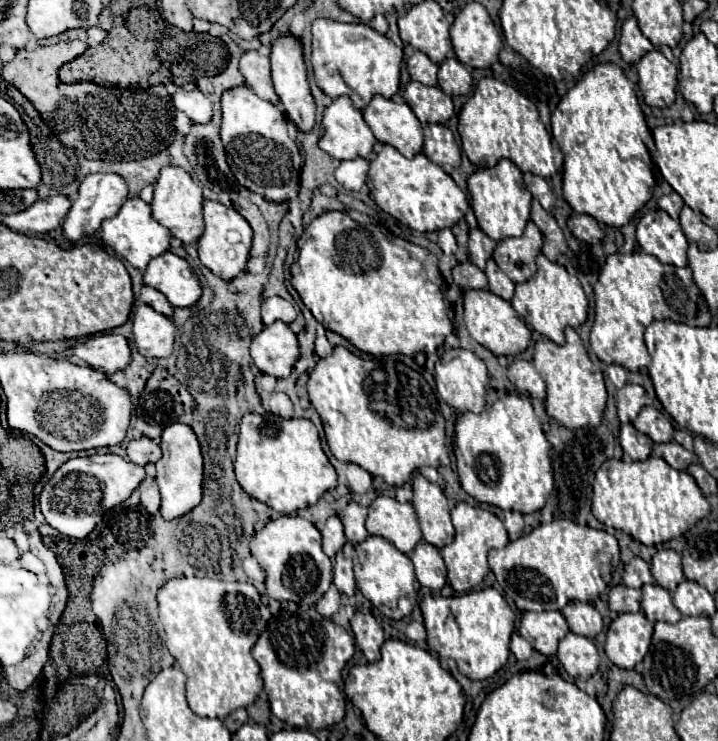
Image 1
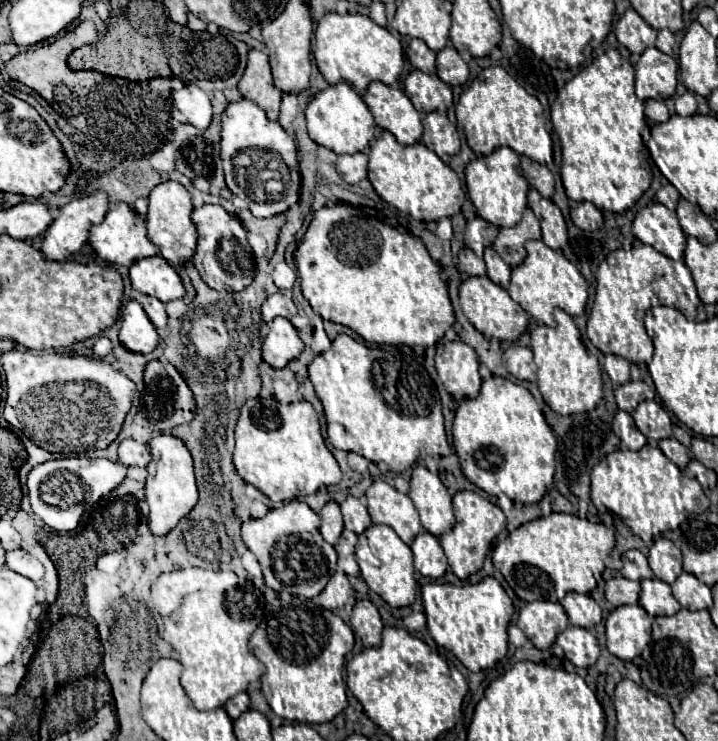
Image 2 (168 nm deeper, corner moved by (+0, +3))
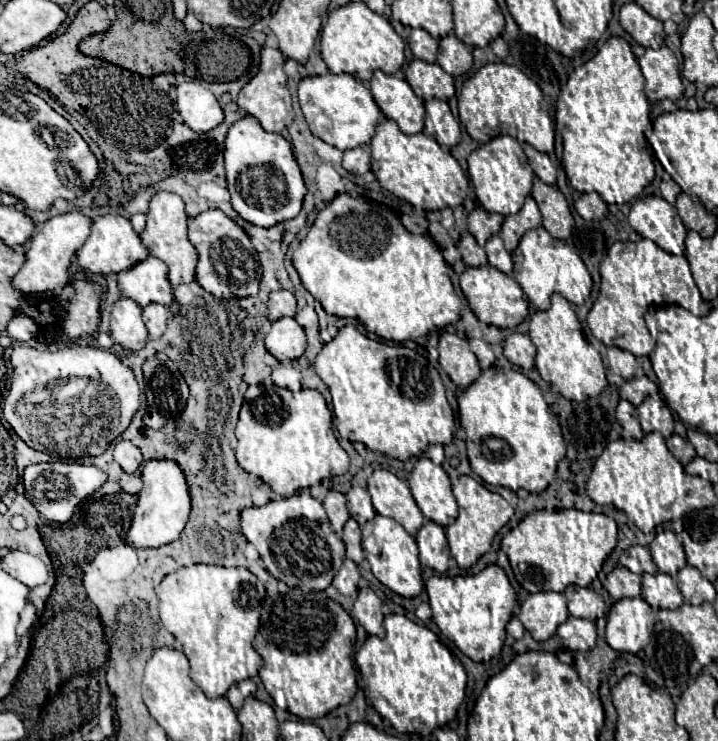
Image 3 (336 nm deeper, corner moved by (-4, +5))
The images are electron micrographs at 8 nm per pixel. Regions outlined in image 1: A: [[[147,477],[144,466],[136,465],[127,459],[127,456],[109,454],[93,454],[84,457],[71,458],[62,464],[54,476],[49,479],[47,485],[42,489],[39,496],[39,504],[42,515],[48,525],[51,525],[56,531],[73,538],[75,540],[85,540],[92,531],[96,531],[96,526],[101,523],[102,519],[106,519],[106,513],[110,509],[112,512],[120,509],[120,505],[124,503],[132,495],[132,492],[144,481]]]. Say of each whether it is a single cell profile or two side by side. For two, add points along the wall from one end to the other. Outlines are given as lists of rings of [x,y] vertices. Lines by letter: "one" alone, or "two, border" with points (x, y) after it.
A: one

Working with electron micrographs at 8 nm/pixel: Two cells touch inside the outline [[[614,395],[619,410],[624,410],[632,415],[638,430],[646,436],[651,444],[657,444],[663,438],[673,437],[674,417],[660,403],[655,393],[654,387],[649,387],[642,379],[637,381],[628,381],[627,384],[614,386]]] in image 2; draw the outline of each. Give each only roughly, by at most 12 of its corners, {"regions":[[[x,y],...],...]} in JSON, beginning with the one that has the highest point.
{"regions":[[[642,379],[614,386],[619,410],[630,415],[640,402],[657,398]],[[658,399],[631,414],[651,444],[673,437],[674,417]]]}

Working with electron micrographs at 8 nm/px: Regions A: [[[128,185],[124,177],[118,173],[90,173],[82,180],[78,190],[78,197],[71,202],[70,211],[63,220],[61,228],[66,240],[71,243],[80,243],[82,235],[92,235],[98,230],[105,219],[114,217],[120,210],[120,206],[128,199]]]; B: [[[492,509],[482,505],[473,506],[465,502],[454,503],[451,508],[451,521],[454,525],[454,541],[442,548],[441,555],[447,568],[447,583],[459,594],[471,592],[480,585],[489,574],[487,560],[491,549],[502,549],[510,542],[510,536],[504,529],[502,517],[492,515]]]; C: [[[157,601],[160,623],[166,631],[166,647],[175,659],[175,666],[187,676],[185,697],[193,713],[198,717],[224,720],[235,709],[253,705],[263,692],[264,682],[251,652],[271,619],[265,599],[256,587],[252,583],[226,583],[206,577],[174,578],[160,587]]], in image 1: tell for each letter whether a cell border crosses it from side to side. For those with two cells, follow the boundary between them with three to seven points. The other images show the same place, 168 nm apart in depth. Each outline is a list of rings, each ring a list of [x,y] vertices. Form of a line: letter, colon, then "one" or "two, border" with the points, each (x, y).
A: one
B: one
C: one

